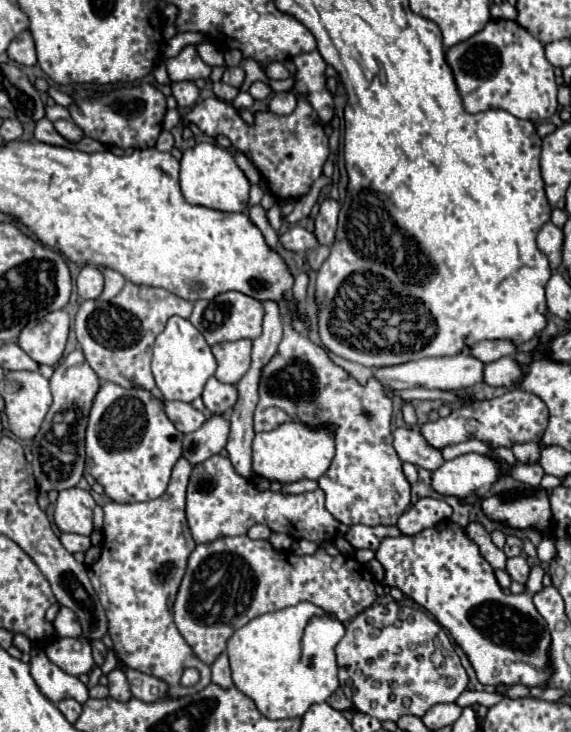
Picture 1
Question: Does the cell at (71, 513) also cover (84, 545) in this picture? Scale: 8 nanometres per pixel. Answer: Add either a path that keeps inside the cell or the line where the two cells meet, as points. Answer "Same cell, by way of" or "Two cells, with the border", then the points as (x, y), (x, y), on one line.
Two cells, with the border (61, 533), (73, 533), (90, 536)

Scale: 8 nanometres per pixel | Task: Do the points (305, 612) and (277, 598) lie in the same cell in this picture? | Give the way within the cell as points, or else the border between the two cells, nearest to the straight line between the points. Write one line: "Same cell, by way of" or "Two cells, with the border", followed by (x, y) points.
Two cells, with the border (264, 613), (279, 611), (284, 609), (284, 607), (291, 607), (302, 601), (313, 603), (325, 612)

